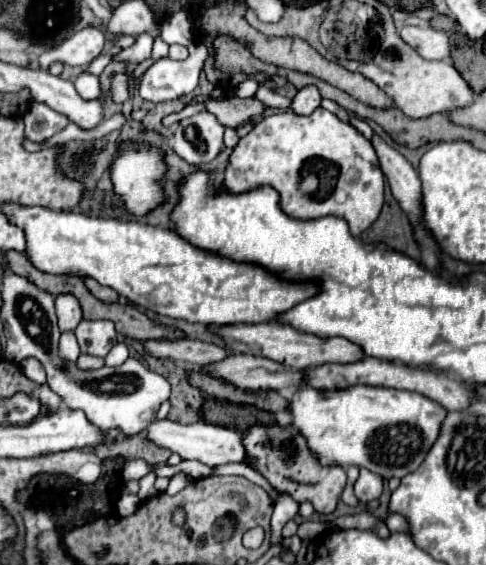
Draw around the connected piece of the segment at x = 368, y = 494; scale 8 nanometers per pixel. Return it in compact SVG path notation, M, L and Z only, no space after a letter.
M360 469L360 477L354 483L354 493L360 501L372 501L378 499L382 493L384 479L368 469Z

